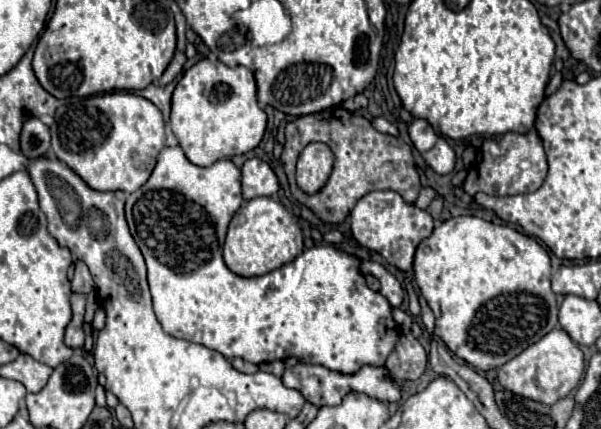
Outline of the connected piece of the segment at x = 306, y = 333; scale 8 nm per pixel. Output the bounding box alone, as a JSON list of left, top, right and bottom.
[126,147,400,373]

